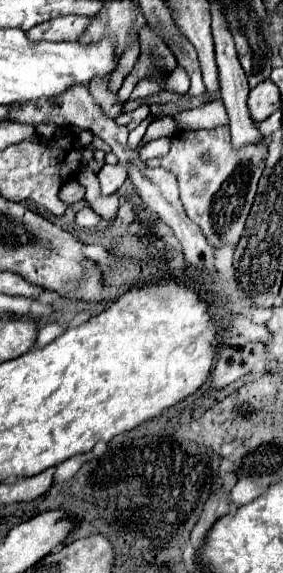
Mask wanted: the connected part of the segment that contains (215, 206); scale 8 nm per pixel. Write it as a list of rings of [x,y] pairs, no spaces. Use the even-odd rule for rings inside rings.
[[[219,126],[213,130],[193,130],[175,134],[171,140],[171,150],[163,158],[147,160],[149,168],[165,168],[175,174],[179,182],[179,200],[187,216],[201,228],[207,242],[213,248],[225,244],[237,244],[245,228],[245,220],[253,206],[257,192],[257,182],[265,166],[267,140],[259,146],[247,146],[245,150],[233,150],[229,126]]]

